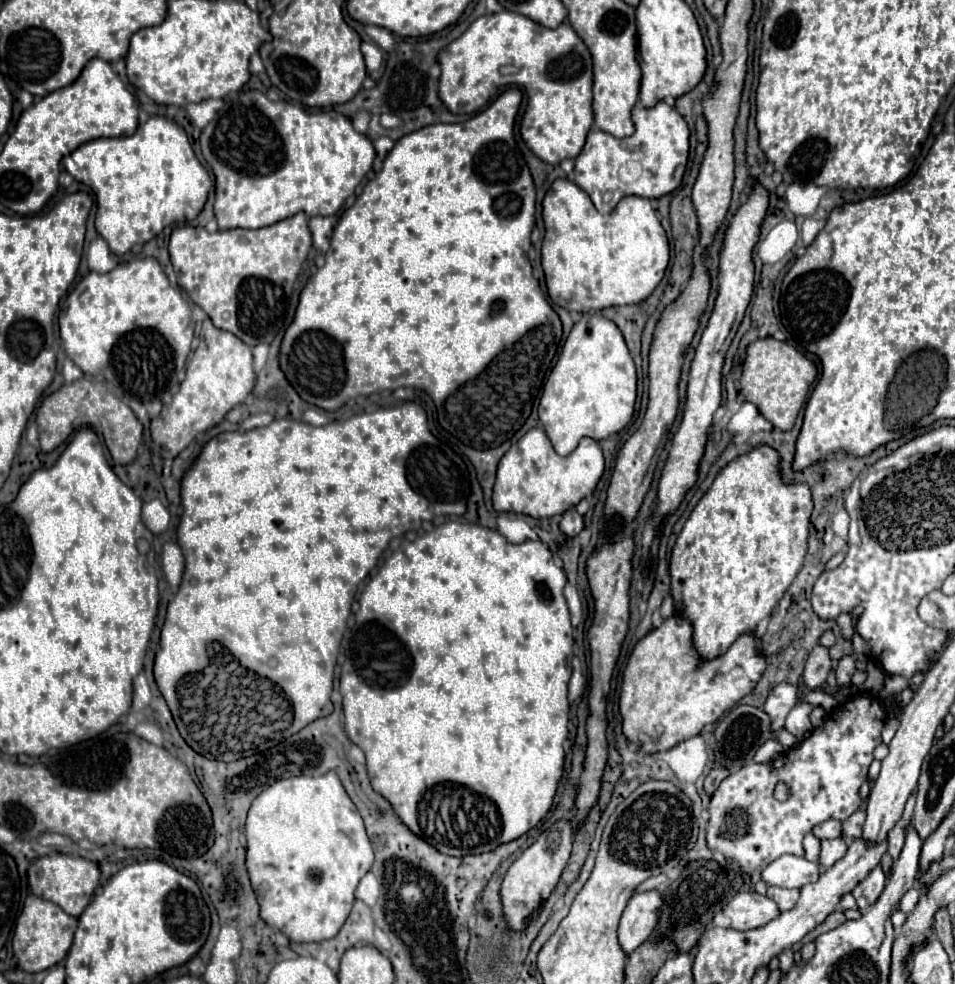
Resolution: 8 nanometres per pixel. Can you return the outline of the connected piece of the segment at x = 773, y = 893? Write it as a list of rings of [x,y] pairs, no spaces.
[[[774,886],[768,888],[768,898],[774,900],[782,912],[794,908],[794,902],[798,900],[798,894],[800,894],[798,890],[778,890]]]

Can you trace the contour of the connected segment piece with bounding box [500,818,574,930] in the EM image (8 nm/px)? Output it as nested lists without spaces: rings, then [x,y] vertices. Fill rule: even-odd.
[[[568,818],[554,822],[508,868],[500,894],[502,894],[506,922],[510,922],[510,926],[514,926],[514,930],[522,930],[522,926],[526,926],[526,922],[530,922],[534,910],[538,910],[538,906],[542,906],[542,902],[550,896],[550,890],[554,890],[554,886],[558,884],[558,878],[572,852],[572,832],[574,832],[574,824]]]

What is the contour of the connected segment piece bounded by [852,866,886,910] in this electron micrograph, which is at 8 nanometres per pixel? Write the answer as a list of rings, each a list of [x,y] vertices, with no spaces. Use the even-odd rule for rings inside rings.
[[[876,866],[862,882],[858,882],[858,886],[852,890],[856,902],[858,902],[858,908],[866,908],[866,906],[872,906],[878,896],[882,894],[886,886],[886,876],[884,876],[884,870],[882,866]]]

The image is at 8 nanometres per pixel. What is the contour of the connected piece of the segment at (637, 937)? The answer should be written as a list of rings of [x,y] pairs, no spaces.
[[[650,890],[650,892],[642,892],[642,894],[634,894],[630,900],[628,900],[628,906],[624,908],[622,912],[622,918],[620,918],[620,926],[618,926],[618,942],[620,942],[620,948],[630,954],[632,950],[636,950],[644,940],[648,940],[648,936],[652,934],[656,922],[658,922],[658,910],[662,908],[662,894],[656,892],[656,890]]]

